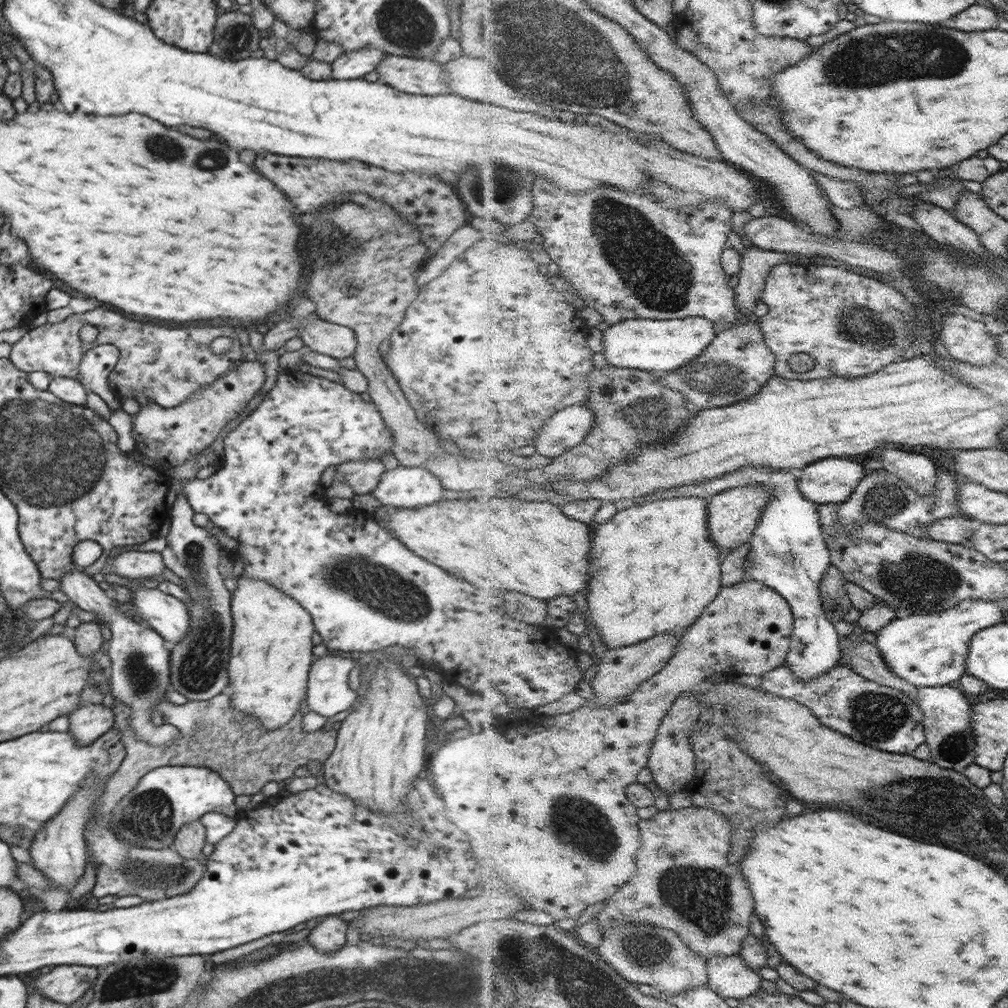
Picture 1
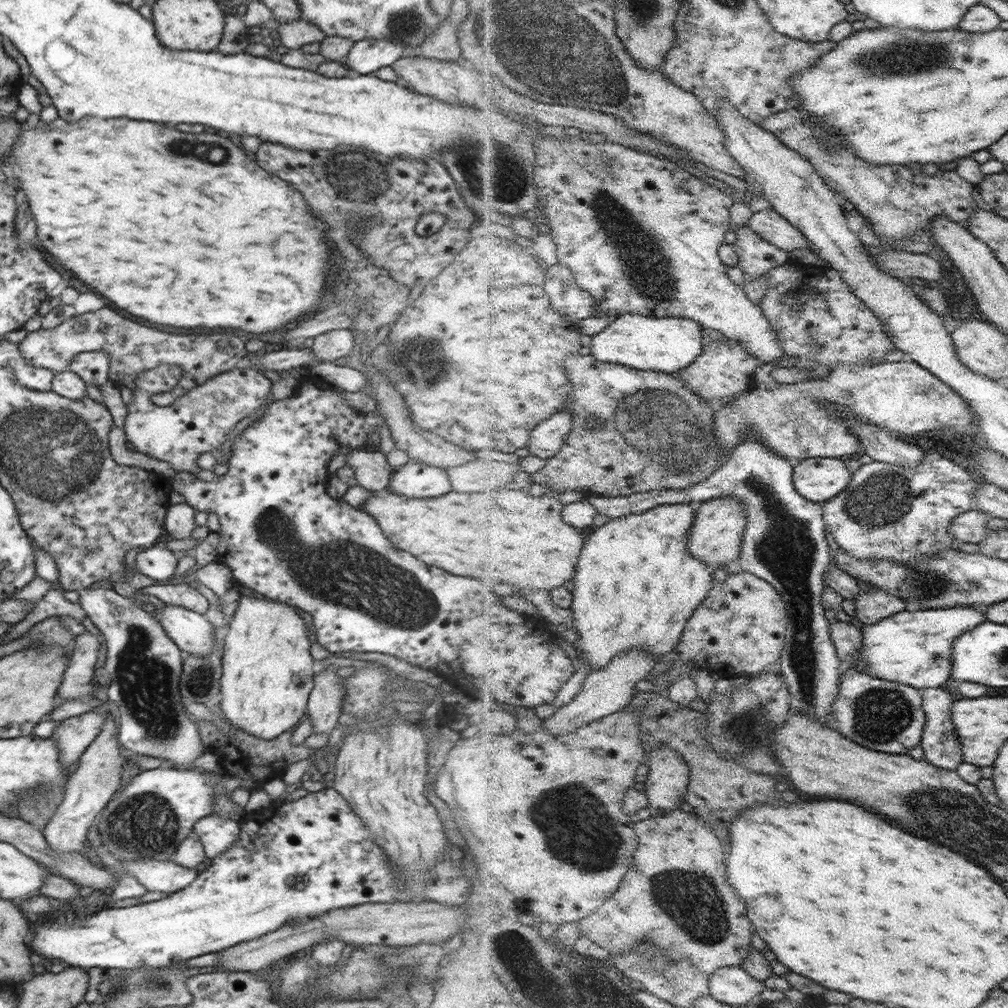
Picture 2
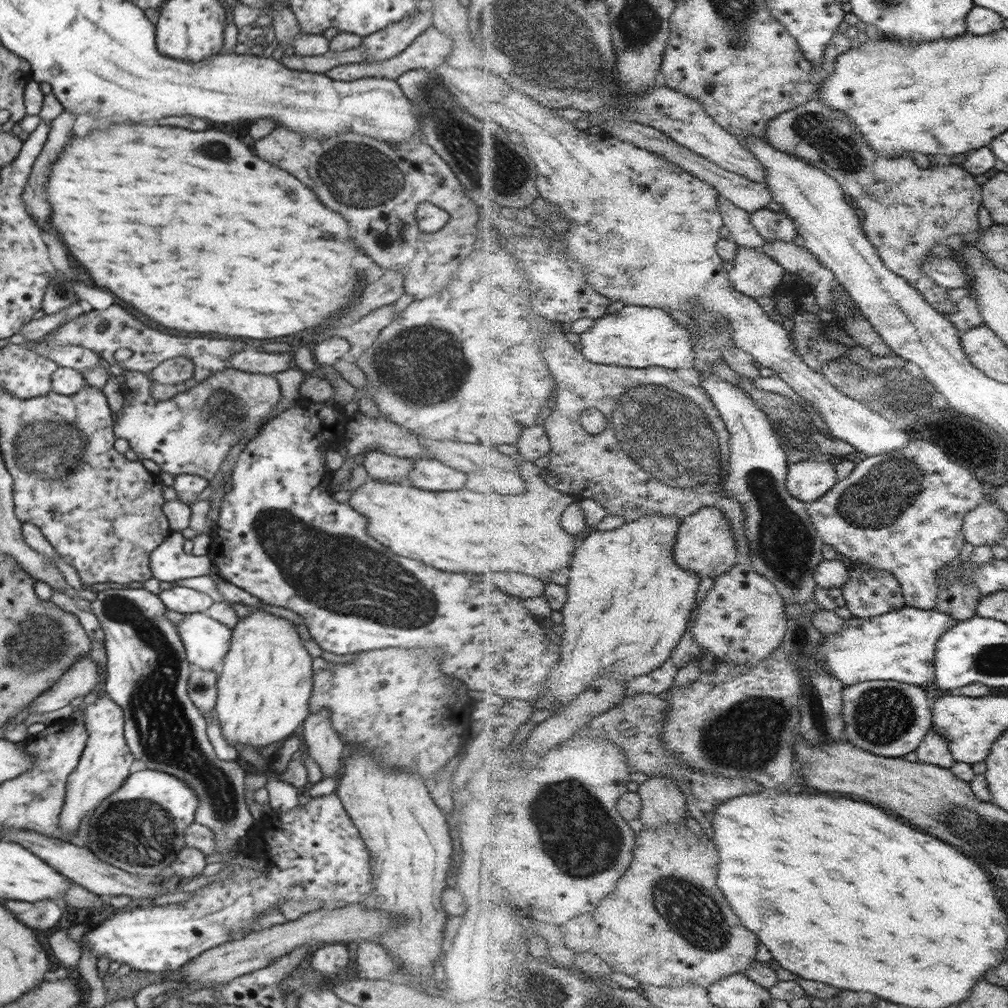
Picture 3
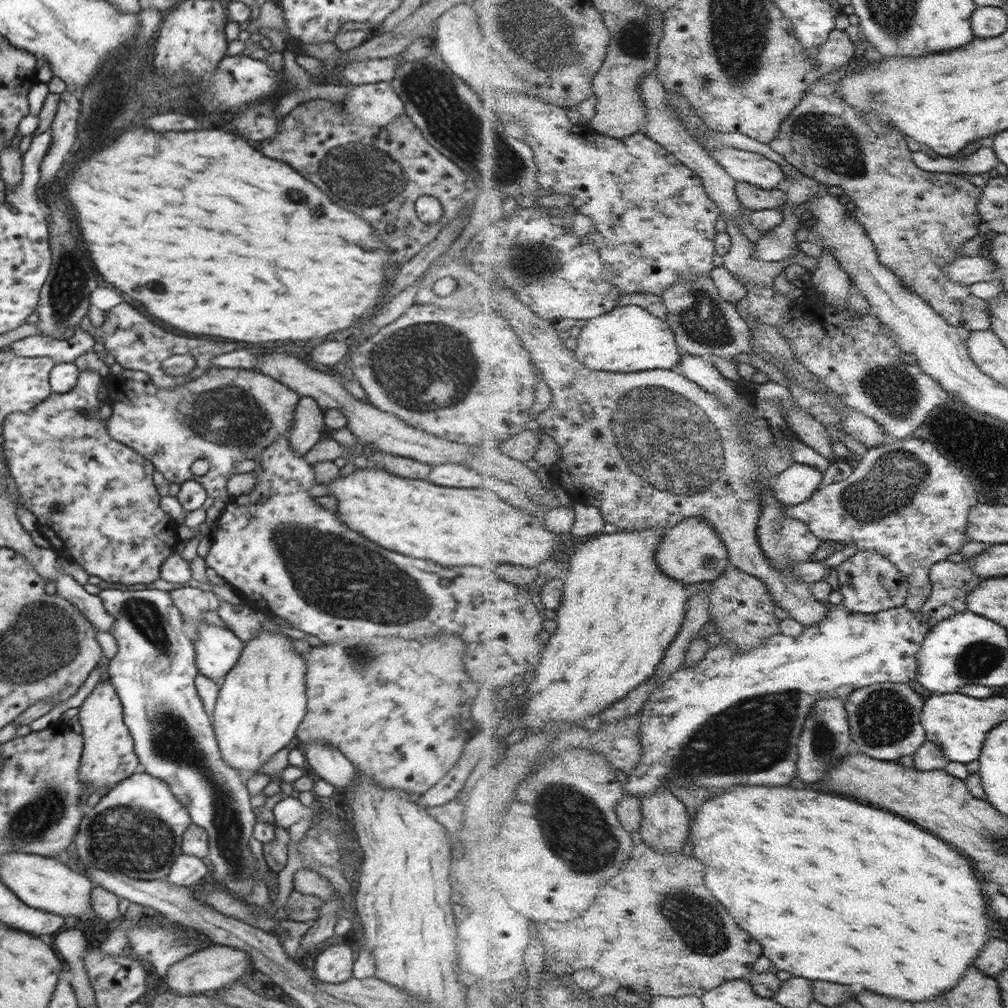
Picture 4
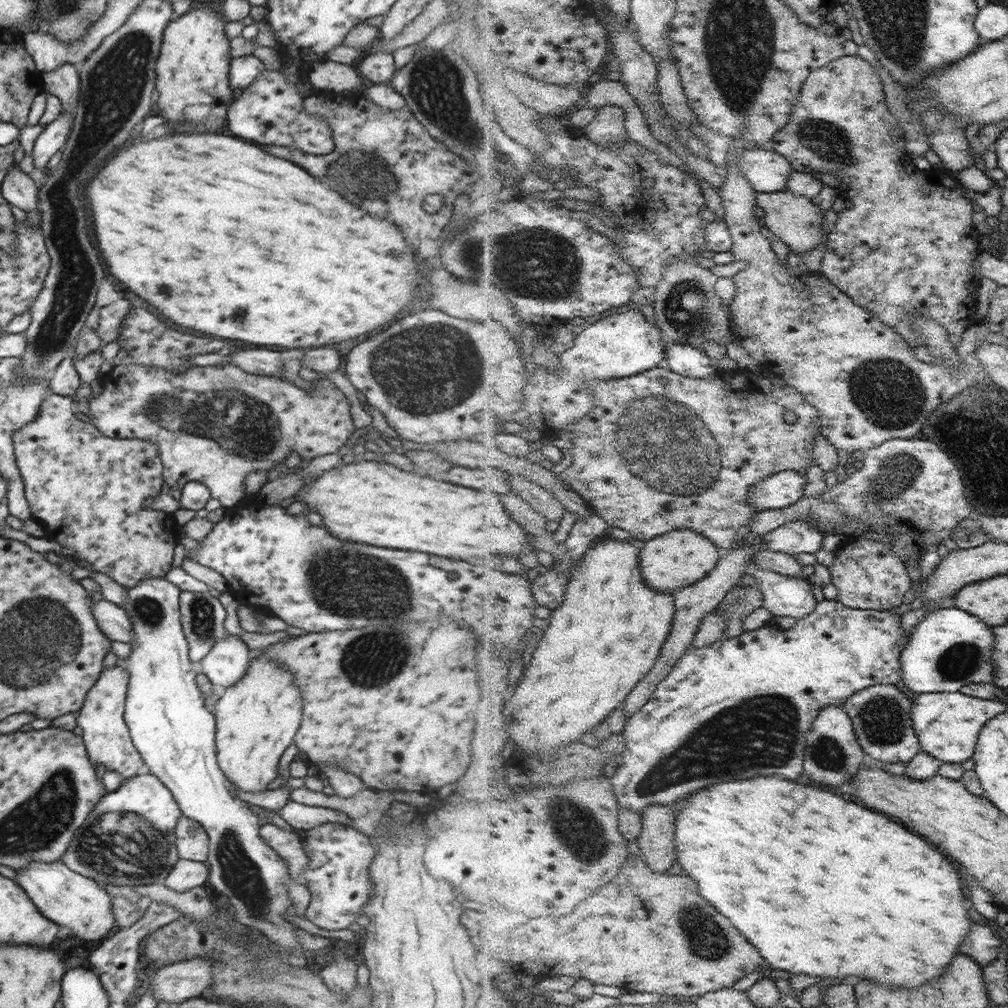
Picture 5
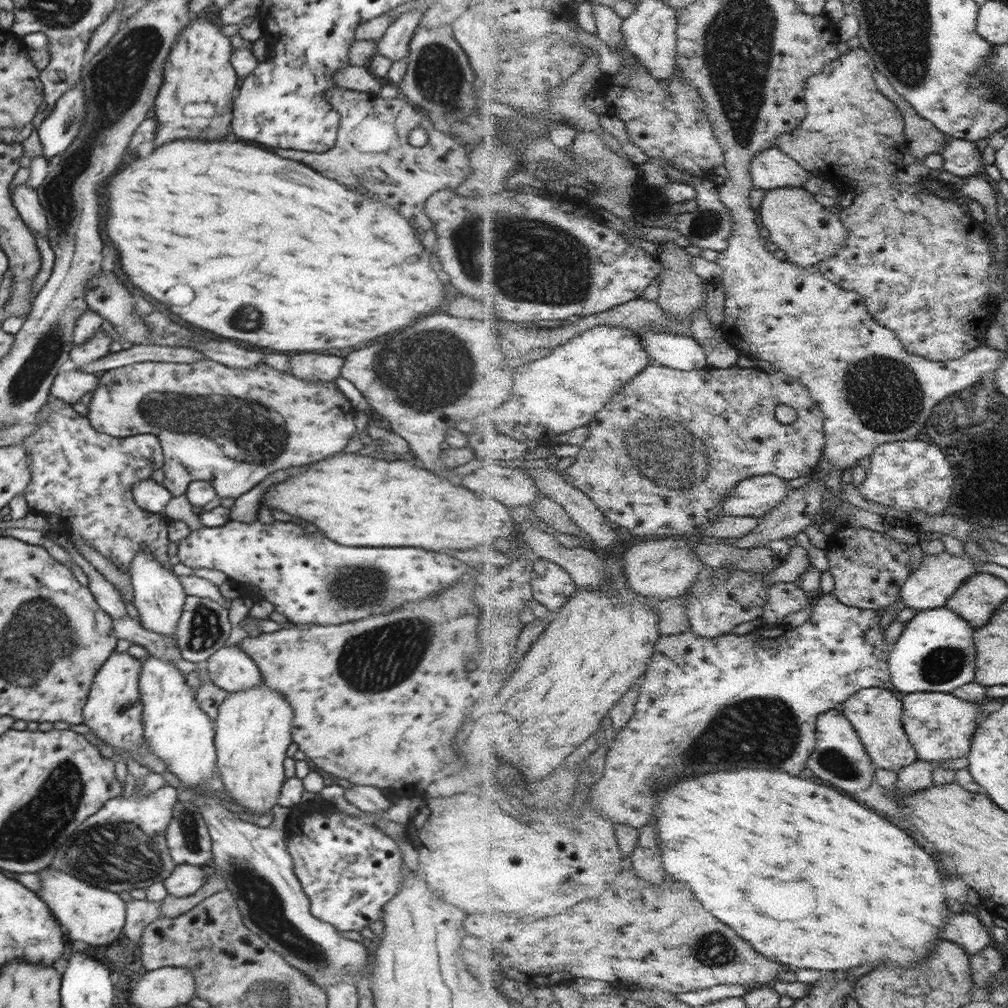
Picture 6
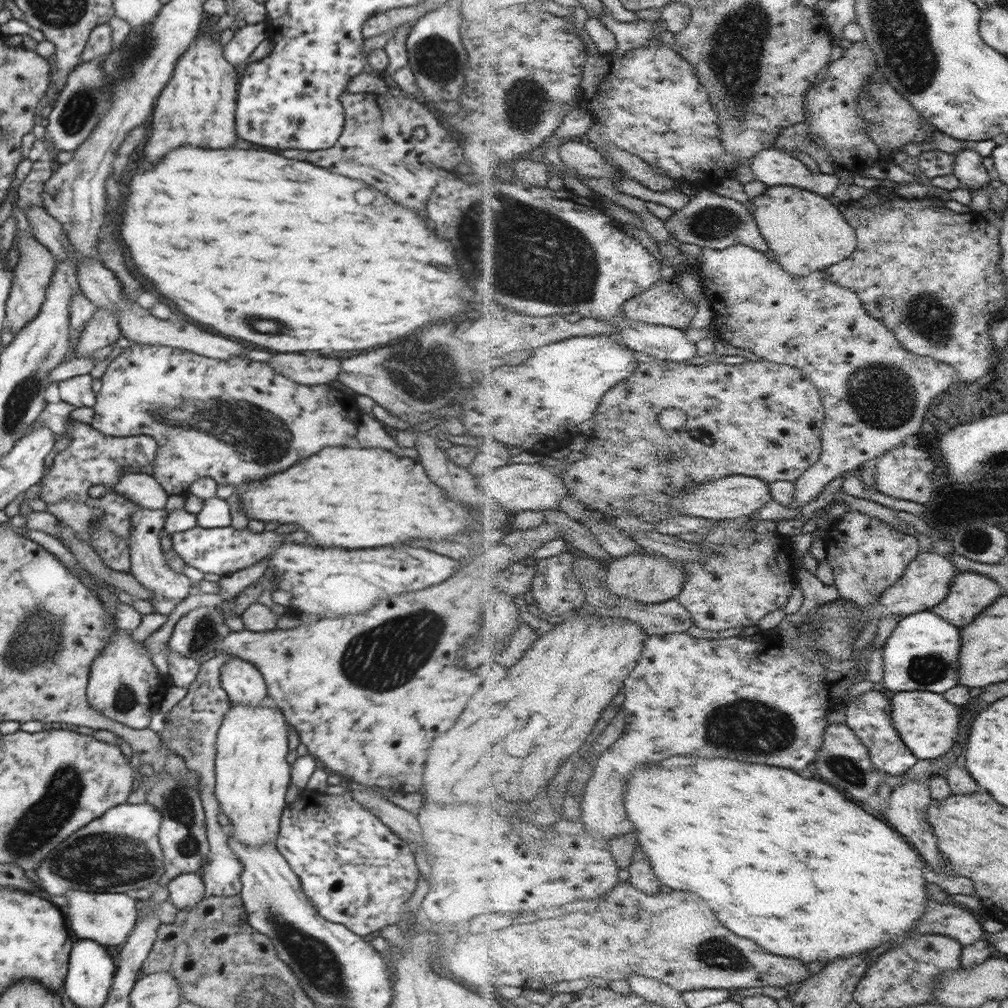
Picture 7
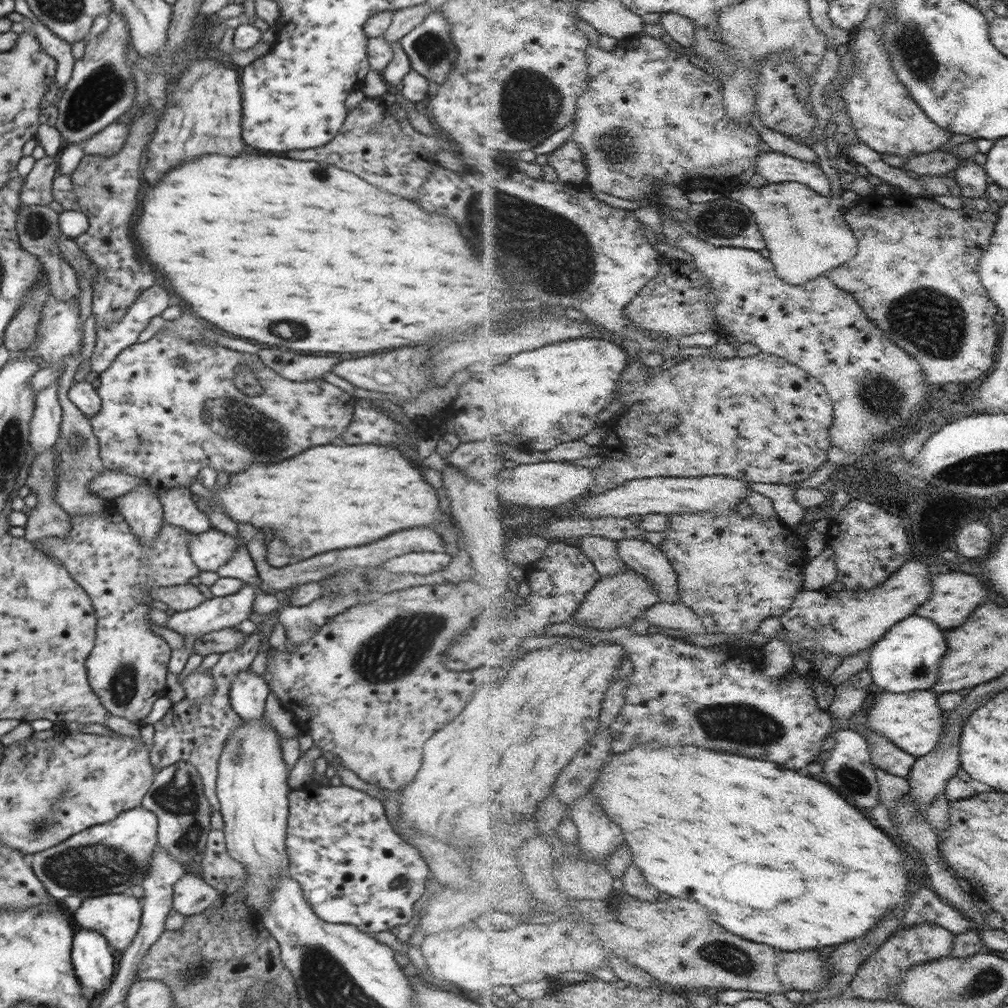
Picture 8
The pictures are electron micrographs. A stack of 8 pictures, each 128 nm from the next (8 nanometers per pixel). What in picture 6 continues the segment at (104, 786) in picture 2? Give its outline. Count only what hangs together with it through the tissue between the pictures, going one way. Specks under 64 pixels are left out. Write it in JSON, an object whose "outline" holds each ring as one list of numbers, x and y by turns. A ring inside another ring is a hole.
{"outline":[[114,651,96,673,83,708,83,724,92,730,96,738,114,748,117,759,132,757,143,741,142,703,139,701,138,686,141,670,140,659,130,656,127,651]]}

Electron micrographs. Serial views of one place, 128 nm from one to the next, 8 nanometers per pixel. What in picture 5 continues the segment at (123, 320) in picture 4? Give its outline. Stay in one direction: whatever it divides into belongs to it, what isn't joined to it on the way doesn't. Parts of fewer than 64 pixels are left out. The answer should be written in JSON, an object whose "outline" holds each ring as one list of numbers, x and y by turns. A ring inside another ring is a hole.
{"outline":[[142,306,132,307,128,312,120,326,119,337,116,341,122,350,126,350,132,364,162,368,172,374,184,373,192,368,192,364,188,362,190,357,219,353,224,346,224,340,196,338,190,334,180,334,178,330,166,330,166,326,158,322,158,318,150,314,150,310,142,310]]}

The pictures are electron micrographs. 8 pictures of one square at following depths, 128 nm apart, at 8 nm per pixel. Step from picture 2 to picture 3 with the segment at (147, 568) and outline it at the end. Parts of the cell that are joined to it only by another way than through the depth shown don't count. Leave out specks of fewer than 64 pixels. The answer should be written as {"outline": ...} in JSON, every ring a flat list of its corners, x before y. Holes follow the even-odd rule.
{"outline":[[181,532,172,534,150,553,149,567,152,577,162,582,174,582,205,576,210,572,212,558,209,554,195,556,184,553,185,538]]}

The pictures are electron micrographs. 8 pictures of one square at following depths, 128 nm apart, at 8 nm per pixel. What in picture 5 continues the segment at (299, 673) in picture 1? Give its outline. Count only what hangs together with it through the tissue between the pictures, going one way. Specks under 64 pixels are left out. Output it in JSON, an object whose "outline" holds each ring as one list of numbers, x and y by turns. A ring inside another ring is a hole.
{"outline":[[260,650,252,651,249,669,214,704,215,743,217,763,226,778,244,792,266,792,267,786,278,776,278,762,282,753,293,743,303,715,303,698,298,687,293,683,293,674,286,665,275,663,265,657]]}

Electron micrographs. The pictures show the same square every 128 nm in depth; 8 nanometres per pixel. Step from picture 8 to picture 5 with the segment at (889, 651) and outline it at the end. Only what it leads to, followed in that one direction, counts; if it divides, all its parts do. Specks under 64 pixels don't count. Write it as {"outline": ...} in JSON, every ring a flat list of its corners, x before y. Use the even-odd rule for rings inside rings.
{"outline":[[948,606,933,610,926,615,913,632,909,648,903,652,905,680,907,686,917,693,956,692,970,683,994,682,994,664,992,664,995,638,992,627,975,614]]}

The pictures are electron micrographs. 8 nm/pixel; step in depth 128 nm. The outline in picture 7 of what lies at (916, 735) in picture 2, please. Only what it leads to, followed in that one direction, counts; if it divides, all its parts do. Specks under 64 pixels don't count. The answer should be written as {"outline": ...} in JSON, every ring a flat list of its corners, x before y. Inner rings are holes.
{"outline":[[871,690,847,704,846,722,860,735,860,738,870,747,874,764,883,774,904,776,910,768,918,764,918,755,906,744,901,732,895,725,892,698,884,692]]}

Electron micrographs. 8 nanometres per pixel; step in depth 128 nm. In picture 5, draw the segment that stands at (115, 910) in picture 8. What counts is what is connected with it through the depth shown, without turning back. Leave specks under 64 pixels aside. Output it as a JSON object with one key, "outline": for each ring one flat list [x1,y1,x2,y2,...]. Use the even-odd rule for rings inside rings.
{"outline":[[62,861,30,862,15,872,15,881,25,890,38,911,56,924,70,928,72,936,99,943,116,926,111,896,93,878,70,870]]}

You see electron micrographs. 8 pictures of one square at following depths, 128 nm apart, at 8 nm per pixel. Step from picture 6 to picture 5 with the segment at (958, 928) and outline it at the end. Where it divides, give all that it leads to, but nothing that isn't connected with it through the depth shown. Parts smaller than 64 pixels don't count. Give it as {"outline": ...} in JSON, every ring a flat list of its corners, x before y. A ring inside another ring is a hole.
{"outline":[[974,924,974,930,966,936,962,948,962,953,971,956,981,966,990,964,1004,951,1001,939,990,928,980,924]]}

